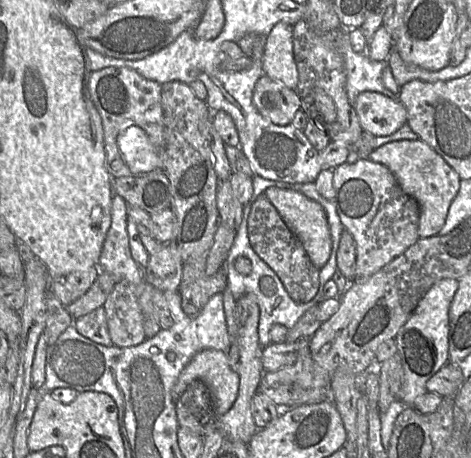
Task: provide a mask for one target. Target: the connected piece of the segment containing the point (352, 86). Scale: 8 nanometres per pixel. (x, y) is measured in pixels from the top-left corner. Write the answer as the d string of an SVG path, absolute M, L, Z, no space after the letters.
M346 28L336 32L336 41L344 59L346 91L352 105L355 98L365 91L377 92L392 100L398 100L382 81L382 71L387 66L386 62L374 61L366 53L356 53L352 49Z

